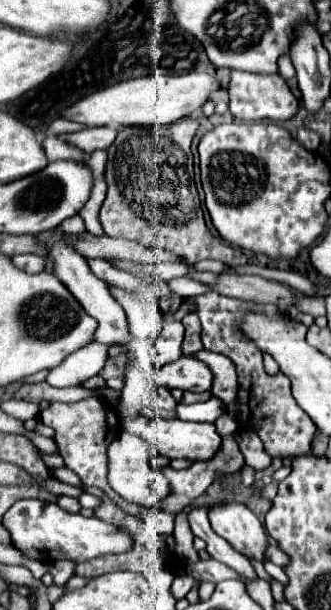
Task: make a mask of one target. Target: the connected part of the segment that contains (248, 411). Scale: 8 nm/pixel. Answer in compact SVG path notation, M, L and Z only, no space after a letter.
M210 292L196 298L198 304L198 318L202 322L202 344L206 350L218 352L228 356L238 372L238 400L236 400L236 420L242 426L258 426L260 438L264 442L264 448L270 456L282 454L282 456L300 456L310 450L312 436L314 436L314 422L306 412L296 404L292 392L290 392L290 380L286 376L268 376L262 364L262 354L254 344L242 340L238 332L234 332L234 316L242 312L242 300L222 296L218 292Z

